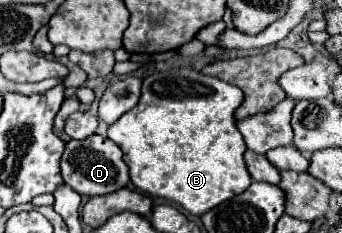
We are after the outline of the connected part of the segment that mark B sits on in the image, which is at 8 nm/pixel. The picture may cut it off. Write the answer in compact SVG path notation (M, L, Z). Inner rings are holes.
M189 68L151 74L143 80L143 96L139 104L109 126L109 138L117 142L119 148L123 150L125 164L131 170L131 182L139 192L155 194L165 200L177 202L187 212L201 216L211 208L219 206L221 202L241 194L251 184L251 176L243 160L243 152L247 150L247 146L243 142L241 132L235 126L235 116L233 116L233 112L239 108L241 102L243 102L243 92L237 86L223 82L215 76L205 76ZM139 132L147 132L149 136L135 138L135 134Z

